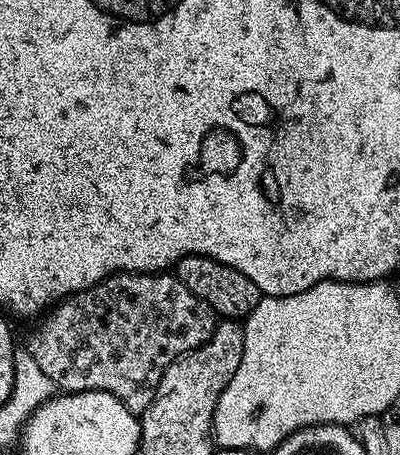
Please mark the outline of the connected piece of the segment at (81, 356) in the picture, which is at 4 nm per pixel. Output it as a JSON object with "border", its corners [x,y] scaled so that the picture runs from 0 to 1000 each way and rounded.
{"border":[[[290,598],[283,607],[260,611],[220,637],[148,659],[140,675],[118,684],[95,708],[98,712],[85,721],[85,732],[68,743],[60,765],[63,771],[80,778],[80,787],[90,787],[100,813],[110,813],[110,822],[120,822],[120,831],[130,831],[138,855],[153,857],[158,864],[268,862],[290,875],[300,875],[300,884],[310,884],[310,892],[320,892],[320,901],[350,910],[380,884],[380,875],[390,866],[390,848],[400,848],[400,831],[410,831],[410,813],[420,813],[420,804],[430,804],[430,796],[440,796],[468,774],[483,774],[485,767],[515,756],[530,743],[540,697],[533,681],[525,679],[525,668],[490,655],[490,646],[480,646],[480,637],[470,637],[470,629],[460,629],[460,620],[450,620],[443,604],[380,598]]]}

